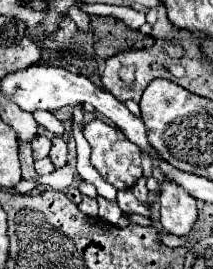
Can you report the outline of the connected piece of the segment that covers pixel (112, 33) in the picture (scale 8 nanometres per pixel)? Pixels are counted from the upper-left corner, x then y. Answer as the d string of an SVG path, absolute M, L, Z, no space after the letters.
M91 16L91 34L93 34L93 48L101 58L109 58L123 50L149 48L155 44L153 38L137 30L129 30L121 20L115 18Z

